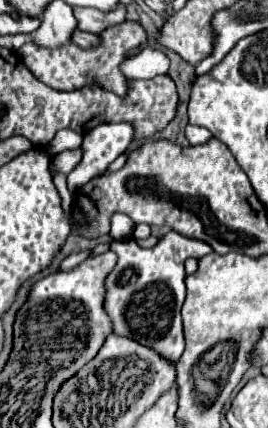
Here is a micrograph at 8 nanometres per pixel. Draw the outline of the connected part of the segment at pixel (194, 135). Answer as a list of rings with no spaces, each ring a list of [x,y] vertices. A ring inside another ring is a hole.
[[[190,123],[186,125],[184,133],[186,133],[186,139],[190,141],[190,145],[200,145],[200,143],[206,143],[206,141],[212,137],[208,129],[202,129],[202,127],[196,127],[196,125],[190,125]]]

